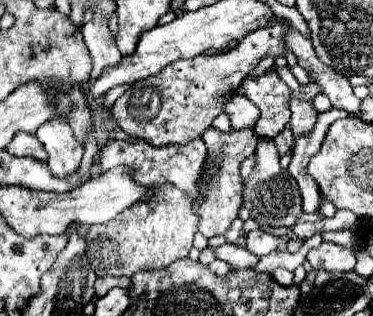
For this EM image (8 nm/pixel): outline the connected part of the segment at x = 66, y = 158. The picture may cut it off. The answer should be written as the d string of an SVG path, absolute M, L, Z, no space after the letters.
M54 118L36 132L42 148L48 152L48 166L54 176L62 178L78 170L84 146L76 140L66 118Z

